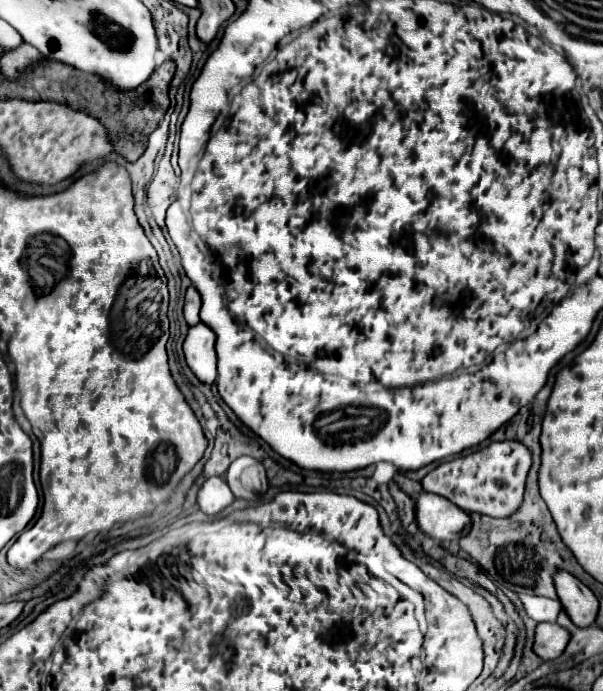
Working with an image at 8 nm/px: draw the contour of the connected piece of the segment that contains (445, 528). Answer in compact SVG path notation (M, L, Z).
M420 493L416 499L416 523L420 531L438 541L458 539L470 525L470 515L436 493Z

